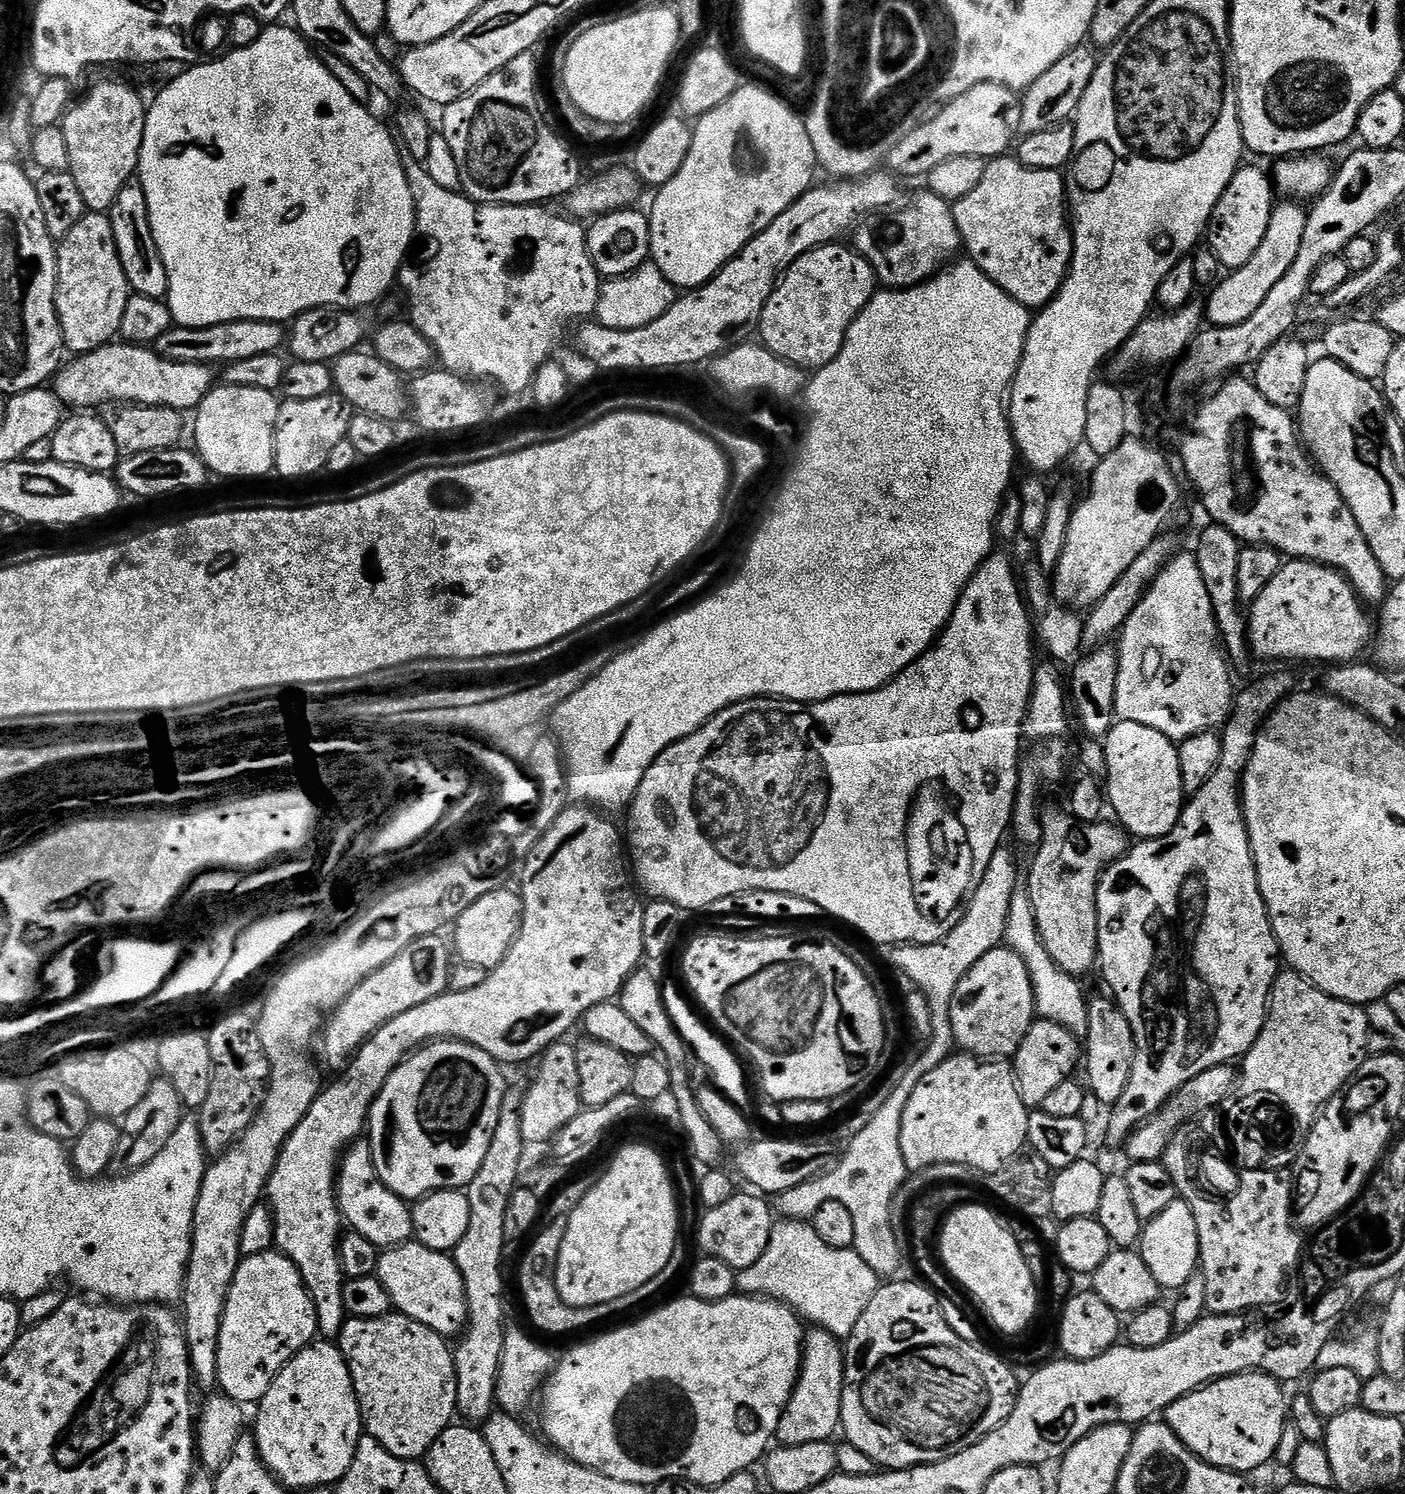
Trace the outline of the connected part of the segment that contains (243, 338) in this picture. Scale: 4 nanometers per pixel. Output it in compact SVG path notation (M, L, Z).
M235 320L205 328L182 328L173 326L162 338L158 338L154 350L165 360L194 362L195 364L243 364L250 358L279 353L286 340L286 328L275 320Z

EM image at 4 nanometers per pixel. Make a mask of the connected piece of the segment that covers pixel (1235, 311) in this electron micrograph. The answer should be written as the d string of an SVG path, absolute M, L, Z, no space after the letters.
M1280 202L1273 207L1270 226L1266 226L1266 238L1262 238L1258 254L1254 254L1254 258L1250 258L1246 266L1225 275L1211 289L1212 297L1206 300L1206 320L1211 327L1225 328L1246 322L1246 318L1250 318L1254 310L1262 306L1262 301L1270 295L1270 290L1274 290L1274 286L1278 286L1278 282L1286 278L1286 270L1294 266L1294 258L1298 258L1298 250L1302 247L1308 213L1309 209L1300 202Z

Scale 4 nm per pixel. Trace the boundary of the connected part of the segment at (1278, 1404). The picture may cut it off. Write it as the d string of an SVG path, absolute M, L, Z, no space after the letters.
M1239 1372L1237 1376L1223 1376L1178 1398L1178 1402L1166 1409L1166 1423L1187 1448L1207 1464L1228 1472L1249 1474L1255 1468L1262 1467L1279 1450L1284 1440L1284 1424L1286 1428L1290 1420L1290 1404L1286 1396L1284 1400L1284 1392L1280 1388L1283 1388L1281 1381L1264 1372Z

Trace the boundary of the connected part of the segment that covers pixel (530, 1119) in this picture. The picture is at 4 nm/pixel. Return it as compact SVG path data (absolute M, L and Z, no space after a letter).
M557 1042L539 1057L538 1065L540 1069L536 1072L536 1077L532 1080L532 1085L527 1085L524 1101L522 1102L522 1138L525 1145L544 1144L556 1139L556 1135L564 1129L566 1122L570 1122L582 1110L580 1103L580 1087L578 1086L578 1058L576 1048L568 1045L568 1042Z

